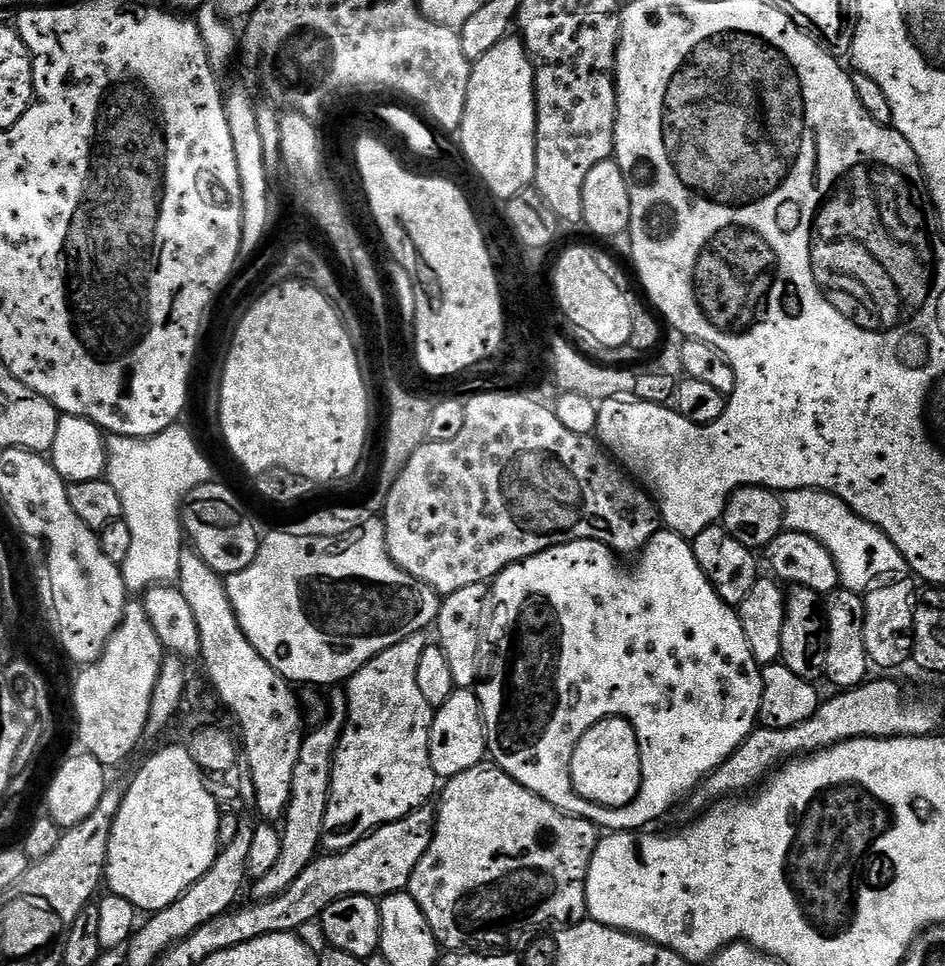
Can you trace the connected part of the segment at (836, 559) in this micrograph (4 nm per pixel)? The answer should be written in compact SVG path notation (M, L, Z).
M799 488L783 493L782 501L784 528L790 532L806 534L824 547L836 567L840 587L863 594L877 582L909 575L908 563L898 546L890 542L890 538L881 528L863 520L833 492L823 492L817 488Z

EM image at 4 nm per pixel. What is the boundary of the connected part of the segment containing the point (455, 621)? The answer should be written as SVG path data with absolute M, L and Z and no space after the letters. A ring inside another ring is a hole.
M488 584L465 586L463 590L454 590L454 594L443 597L440 602L434 625L434 640L446 656L450 675L454 677L457 688L472 688L482 675L482 629L488 590Z

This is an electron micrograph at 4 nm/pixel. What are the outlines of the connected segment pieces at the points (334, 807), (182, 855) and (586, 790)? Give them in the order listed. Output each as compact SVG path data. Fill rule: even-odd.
M424 632L410 634L402 642L382 650L370 662L366 662L346 682L348 694L348 724L340 735L336 757L332 763L332 785L328 809L324 819L321 845L329 853L339 854L354 846L375 828L395 820L401 820L416 808L423 808L437 791L438 777L430 766L428 739L432 729L434 709L426 702L418 686L418 657L430 640Z
M164 748L156 752L136 772L132 785L127 785L124 801L112 819L108 843L108 863L104 865L106 888L118 898L126 898L137 910L151 914L174 903L179 896L210 870L221 849L219 820L221 805L206 787L206 777L194 762L191 751L184 748Z
M599 720L594 728L584 732L584 739L574 742L569 757L571 794L583 804L601 808L603 812L624 812L630 802L638 802L642 782L642 754L639 750L628 752L627 744L634 733L628 720Z

